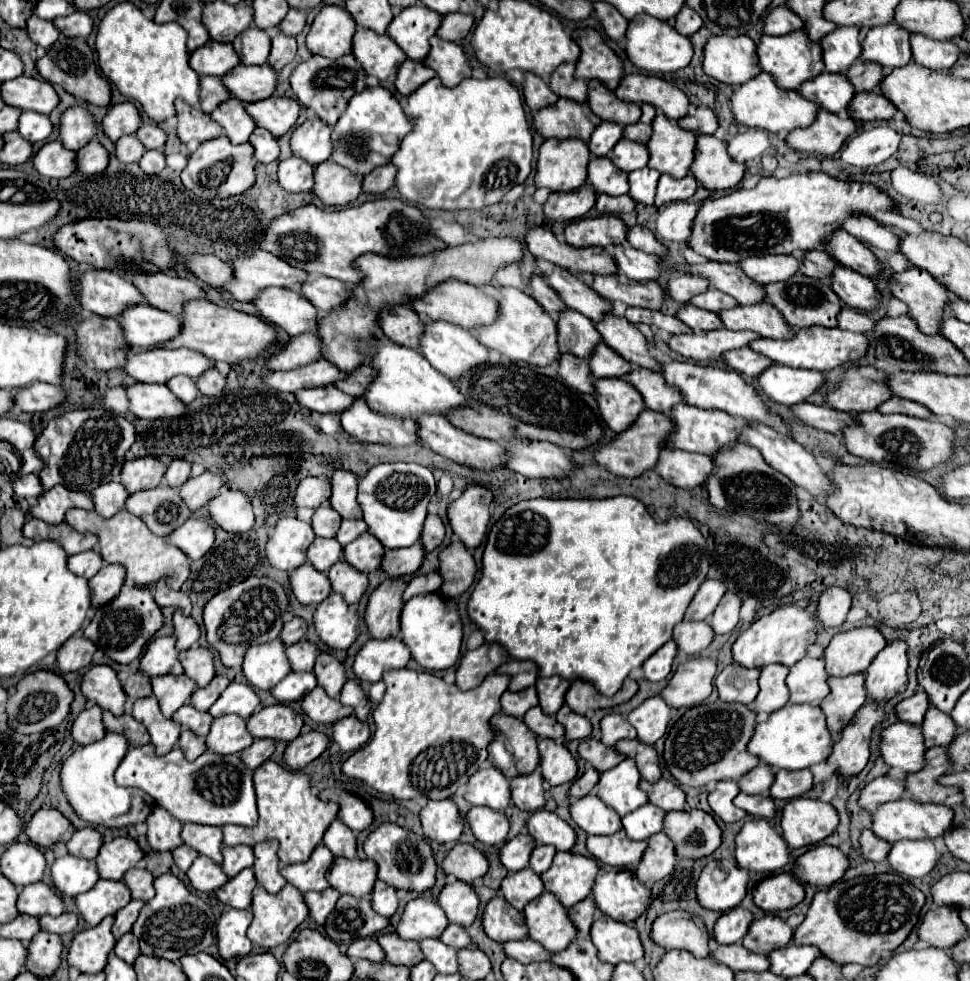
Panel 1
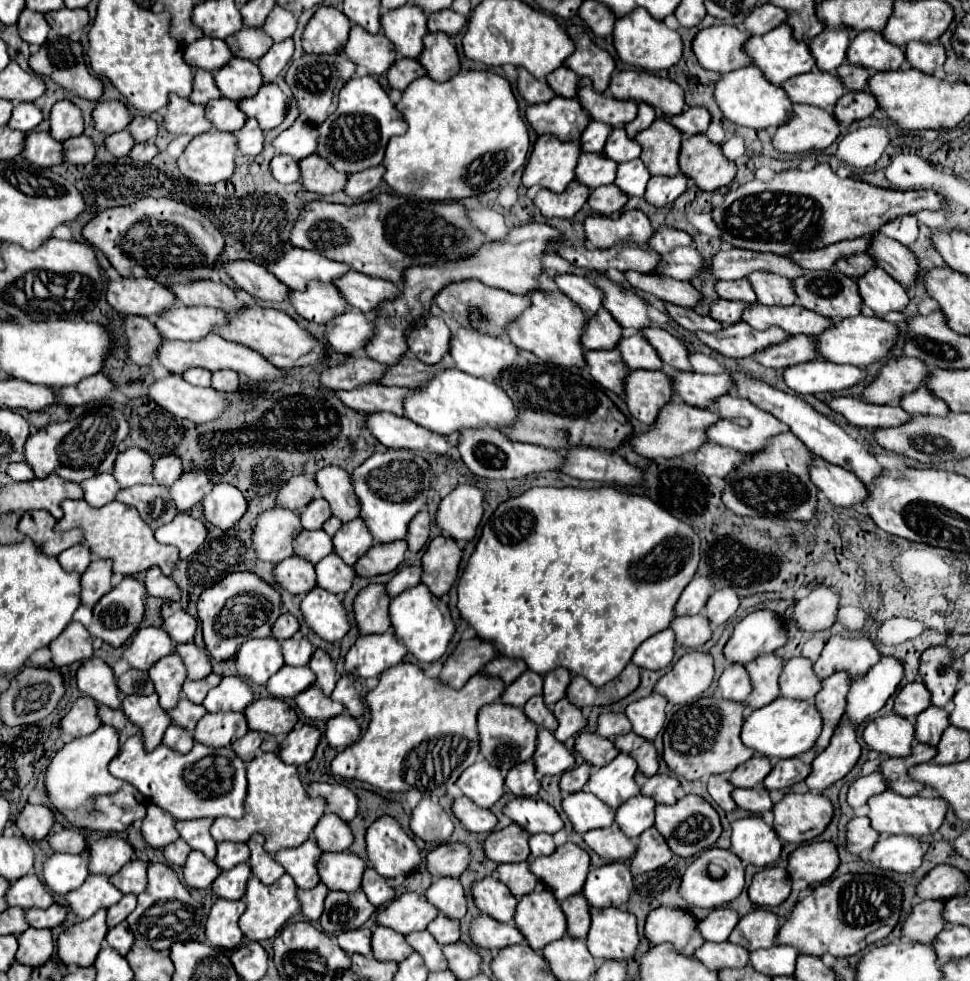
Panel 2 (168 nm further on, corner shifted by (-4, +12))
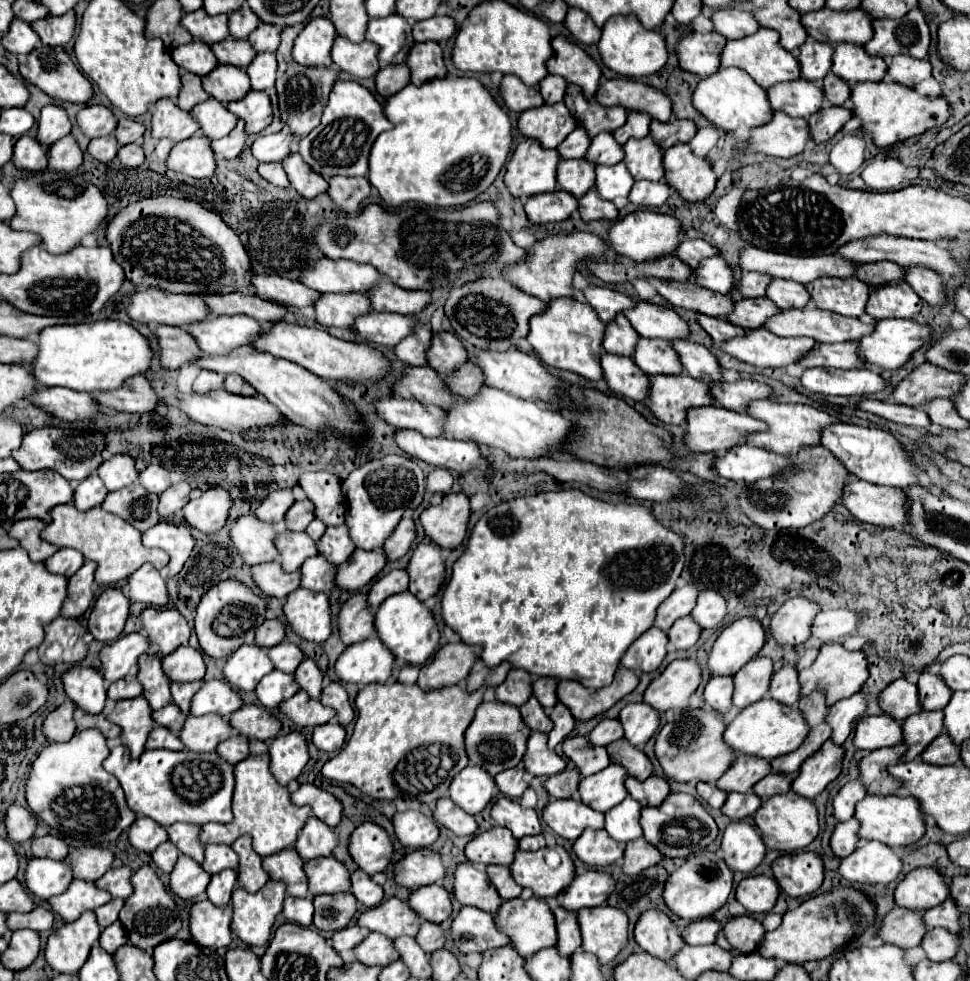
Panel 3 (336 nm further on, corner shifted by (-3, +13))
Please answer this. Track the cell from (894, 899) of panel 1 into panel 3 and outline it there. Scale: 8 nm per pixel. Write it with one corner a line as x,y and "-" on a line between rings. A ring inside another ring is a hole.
838,887
830,893
810,897
800,907
786,911
782,925
764,935
758,953
766,959
778,959
796,965
802,965
806,961
820,961
860,935
866,927
874,925
874,917
874,905
862,891
852,887

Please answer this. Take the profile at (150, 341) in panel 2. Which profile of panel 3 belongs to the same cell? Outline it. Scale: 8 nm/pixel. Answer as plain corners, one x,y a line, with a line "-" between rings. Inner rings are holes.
158,325
158,327
152,327
152,331
158,337
158,345
162,349
160,361
164,367
180,369
202,357
202,349
200,349
198,341
182,327

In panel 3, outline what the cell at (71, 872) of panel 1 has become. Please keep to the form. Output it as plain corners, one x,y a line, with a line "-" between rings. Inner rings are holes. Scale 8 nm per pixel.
52,859
28,861
24,885
32,895
40,899
50,899
54,895
60,895
70,881
72,881
72,871
68,871
68,867
64,867
62,861
52,861

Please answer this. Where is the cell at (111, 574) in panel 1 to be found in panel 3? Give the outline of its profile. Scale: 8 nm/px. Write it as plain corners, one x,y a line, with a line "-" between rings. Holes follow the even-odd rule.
86,561
70,579
68,579
68,597
60,609
62,617
78,619
86,613
86,609
92,603
92,585
94,585
94,571
96,563

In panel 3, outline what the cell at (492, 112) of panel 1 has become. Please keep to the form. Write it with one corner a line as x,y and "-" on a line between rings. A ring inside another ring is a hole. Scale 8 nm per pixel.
474,77
432,79
420,87
408,83
386,101
384,115
394,123
394,129
382,133
372,145
368,157
368,181
378,189
388,207
398,207
408,201
436,207
462,207
492,185
510,155
510,119

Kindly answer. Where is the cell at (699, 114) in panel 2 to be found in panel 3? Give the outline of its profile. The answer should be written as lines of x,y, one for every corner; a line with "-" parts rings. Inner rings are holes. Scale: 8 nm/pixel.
676,119
674,123
650,123
650,135
652,139
656,139
660,149
668,149
676,143
688,143
694,135
696,135
696,125
688,123
688,121
680,121

